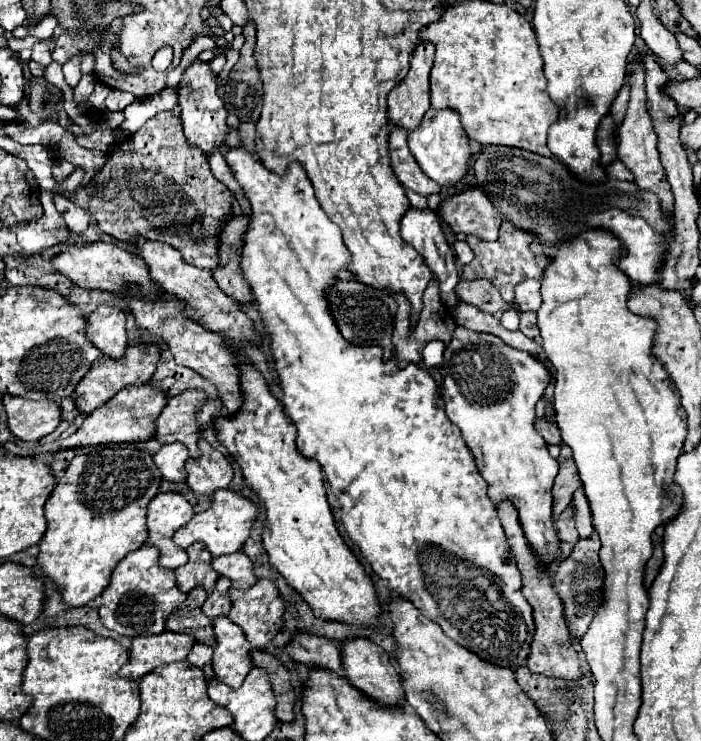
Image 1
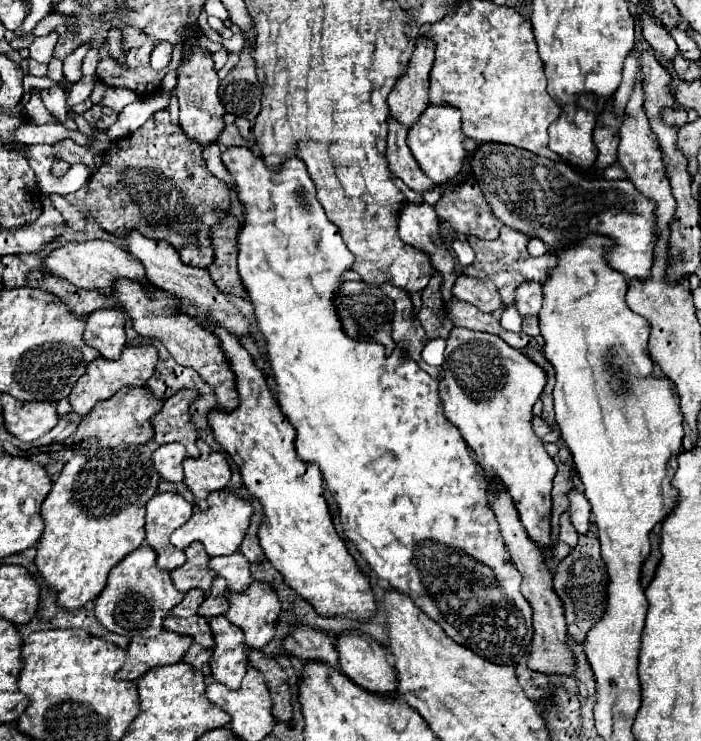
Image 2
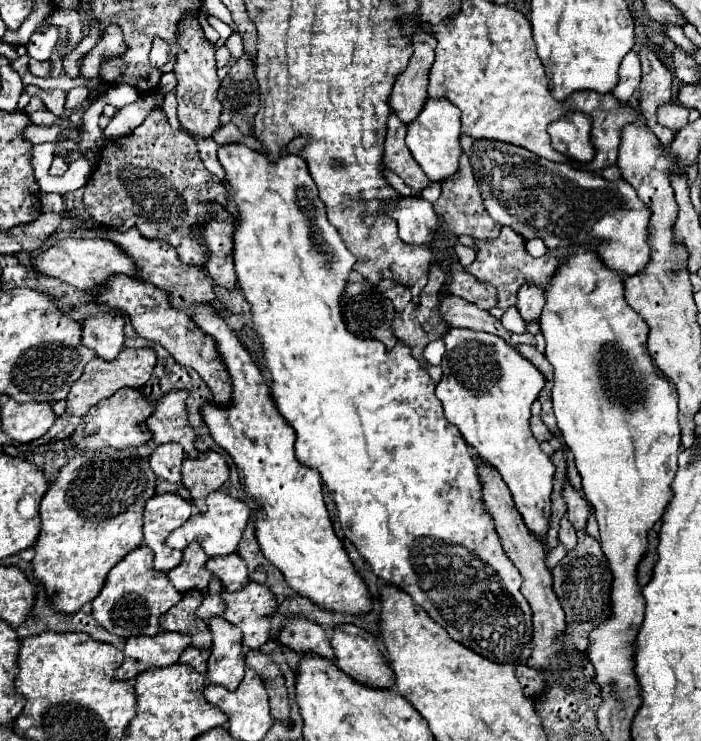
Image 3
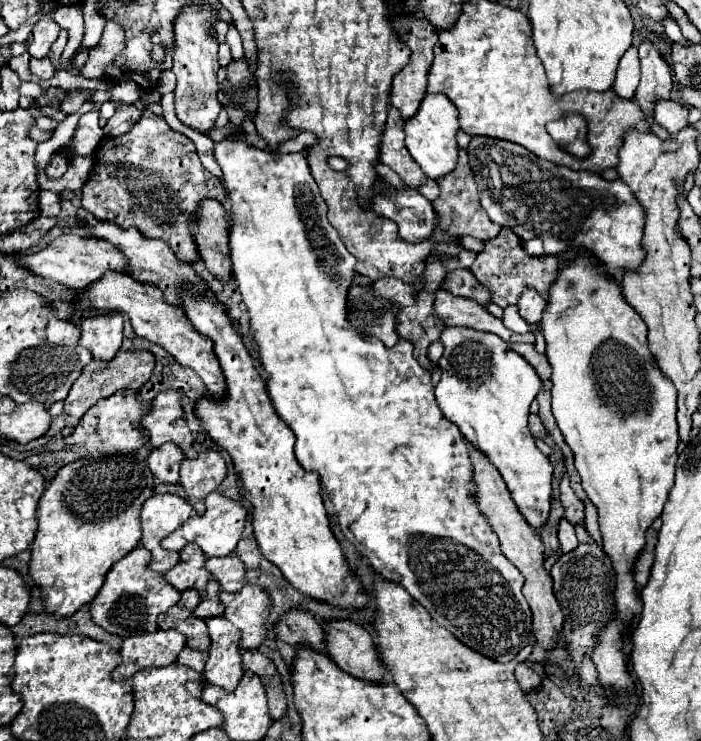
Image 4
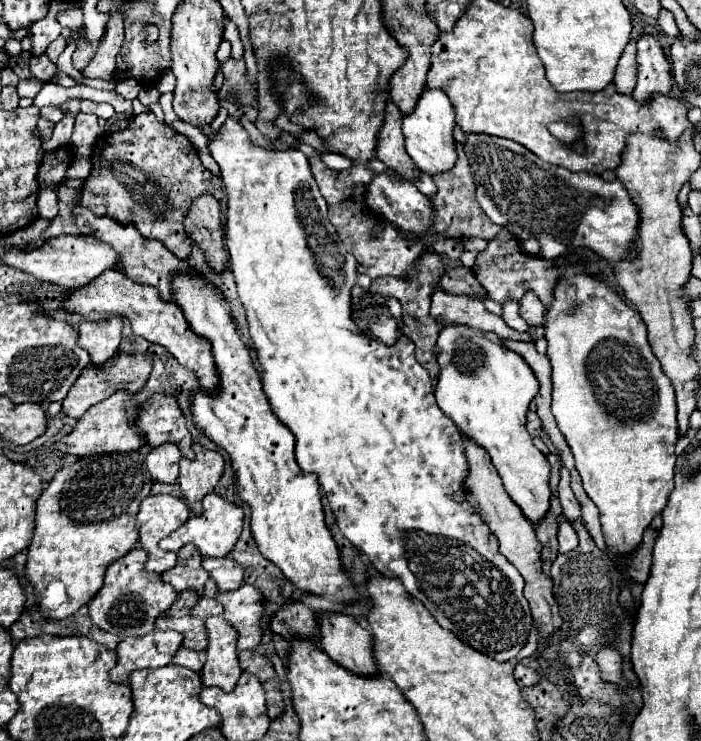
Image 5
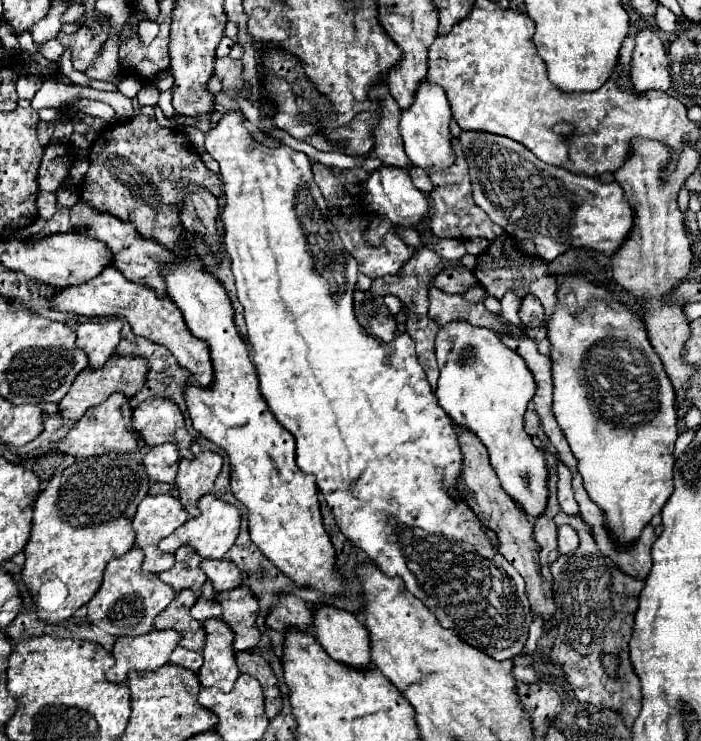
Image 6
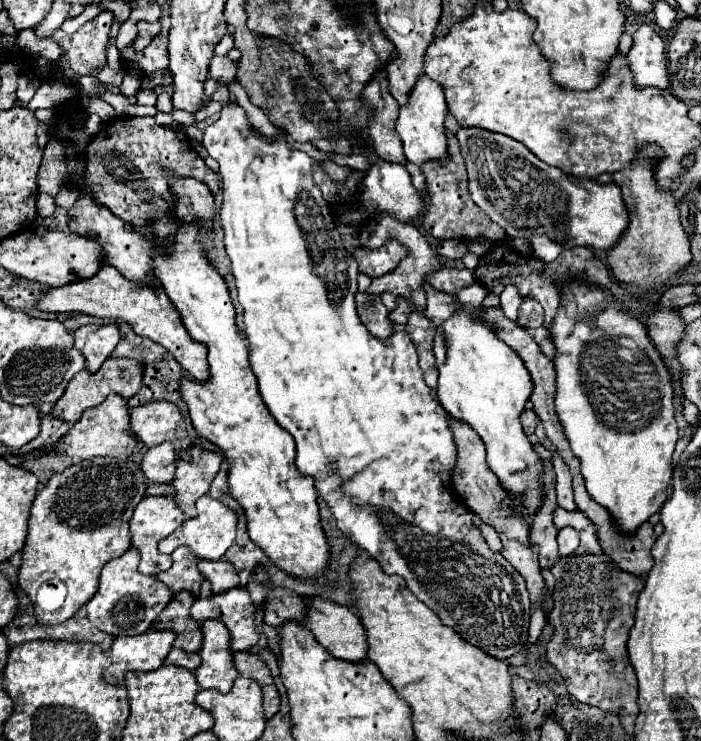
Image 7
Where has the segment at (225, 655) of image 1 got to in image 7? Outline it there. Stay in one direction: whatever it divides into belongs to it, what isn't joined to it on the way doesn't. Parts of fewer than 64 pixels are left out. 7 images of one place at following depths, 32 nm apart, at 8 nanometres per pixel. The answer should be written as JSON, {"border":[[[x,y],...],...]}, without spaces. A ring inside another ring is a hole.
{"border":[[[206,620],[202,622],[202,636],[202,664],[194,670],[196,682],[200,688],[216,688],[226,694],[238,676],[228,648],[228,630],[220,620]]]}

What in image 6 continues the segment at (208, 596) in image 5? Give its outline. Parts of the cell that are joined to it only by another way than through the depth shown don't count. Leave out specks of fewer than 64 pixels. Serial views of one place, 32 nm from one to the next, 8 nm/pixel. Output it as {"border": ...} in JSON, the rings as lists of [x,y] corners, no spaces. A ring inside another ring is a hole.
{"border":[[[198,600],[192,606],[192,616],[200,622],[204,622],[208,618],[218,618],[220,616],[220,604],[214,604],[212,600]]]}

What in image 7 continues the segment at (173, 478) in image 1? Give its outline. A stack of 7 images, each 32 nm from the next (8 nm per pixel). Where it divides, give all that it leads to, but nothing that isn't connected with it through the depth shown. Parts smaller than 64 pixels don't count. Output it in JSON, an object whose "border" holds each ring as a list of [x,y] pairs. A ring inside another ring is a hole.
{"border":[[[164,442],[160,446],[148,448],[148,452],[142,458],[142,472],[150,482],[172,482],[174,476],[174,462],[176,462],[176,452],[174,446]]]}

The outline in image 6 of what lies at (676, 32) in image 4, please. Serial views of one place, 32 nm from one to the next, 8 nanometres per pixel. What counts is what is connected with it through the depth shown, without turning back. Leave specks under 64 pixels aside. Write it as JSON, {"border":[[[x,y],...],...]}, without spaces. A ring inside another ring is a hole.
{"border":[[[658,4],[654,18],[656,18],[656,24],[660,26],[660,30],[664,30],[664,32],[676,32],[676,30],[678,30],[676,16],[674,16],[674,12],[672,12],[670,8]]]}

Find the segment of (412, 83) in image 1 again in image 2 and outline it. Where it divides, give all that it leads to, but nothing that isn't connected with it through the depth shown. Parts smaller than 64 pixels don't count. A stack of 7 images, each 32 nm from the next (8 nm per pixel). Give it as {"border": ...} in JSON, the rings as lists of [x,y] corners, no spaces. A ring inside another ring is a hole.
{"border":[[[420,34],[416,38],[408,70],[400,76],[388,96],[390,116],[396,116],[396,120],[406,124],[406,128],[410,128],[428,106],[428,74],[434,64],[434,48],[436,42],[428,40],[428,36]]]}

